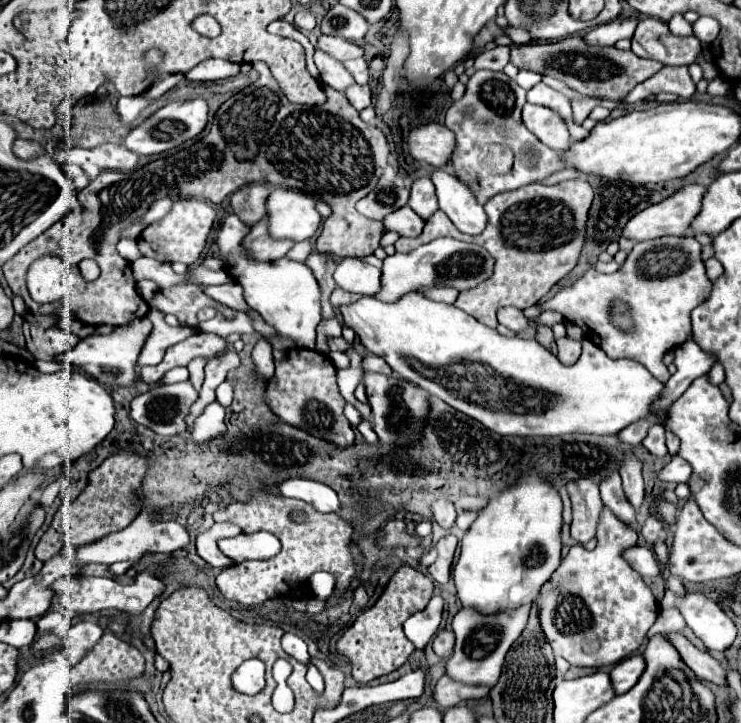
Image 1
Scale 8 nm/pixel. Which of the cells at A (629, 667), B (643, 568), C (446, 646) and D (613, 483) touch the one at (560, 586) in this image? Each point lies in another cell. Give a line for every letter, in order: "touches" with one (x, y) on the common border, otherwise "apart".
A: touches (620, 660)
B: touches (630, 564)
C: apart
D: touches (617, 516)

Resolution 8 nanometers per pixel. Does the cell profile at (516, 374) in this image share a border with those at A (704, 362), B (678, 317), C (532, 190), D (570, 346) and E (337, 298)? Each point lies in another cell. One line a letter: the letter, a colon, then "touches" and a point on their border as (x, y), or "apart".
A: touches (659, 396)
B: touches (625, 357)
C: touches (473, 317)
D: touches (574, 362)
E: touches (349, 303)

